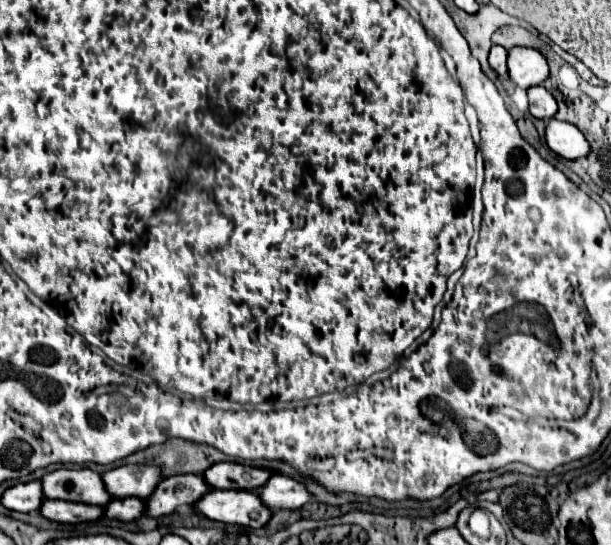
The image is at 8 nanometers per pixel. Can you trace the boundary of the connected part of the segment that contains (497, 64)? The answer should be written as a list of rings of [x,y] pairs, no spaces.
[[[492,46],[492,50],[490,50],[490,66],[500,74],[500,76],[506,76],[508,74],[508,70],[506,70],[506,48],[502,48],[502,46]]]

